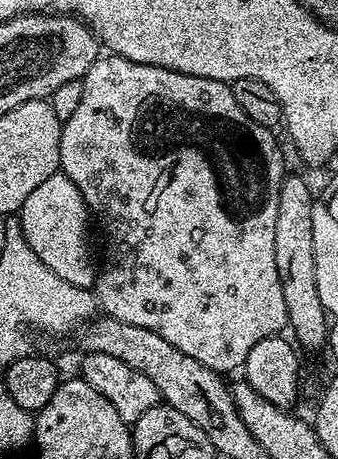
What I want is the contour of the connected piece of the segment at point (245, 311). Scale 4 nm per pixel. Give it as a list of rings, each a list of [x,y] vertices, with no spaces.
[[[99,56],[92,64],[92,68],[88,68],[88,72],[80,81],[82,83],[80,104],[76,104],[76,112],[72,112],[72,116],[68,116],[68,120],[62,124],[60,170],[61,173],[68,176],[68,180],[72,180],[72,184],[76,184],[76,188],[80,188],[80,192],[86,201],[86,209],[96,219],[97,225],[98,222],[102,225],[102,234],[106,237],[106,263],[103,266],[101,263],[92,287],[101,313],[107,318],[115,318],[124,324],[136,324],[136,328],[148,328],[148,332],[156,332],[156,336],[164,336],[164,340],[168,340],[168,344],[172,344],[172,348],[180,348],[180,352],[184,352],[184,356],[192,356],[192,360],[200,360],[200,364],[204,364],[213,370],[227,372],[226,370],[234,370],[237,366],[238,369],[245,367],[248,352],[252,352],[252,348],[256,348],[256,344],[260,344],[260,340],[281,335],[288,326],[286,320],[288,308],[284,304],[284,292],[280,284],[280,276],[276,272],[276,204],[280,200],[284,169],[282,170],[282,150],[278,147],[277,140],[274,139],[275,131],[269,126],[256,124],[256,120],[248,117],[244,108],[240,108],[240,104],[236,104],[236,96],[230,90],[229,85],[220,80],[212,80],[204,76],[192,76],[184,72],[169,70],[163,66],[136,64],[132,60],[117,56]]]

